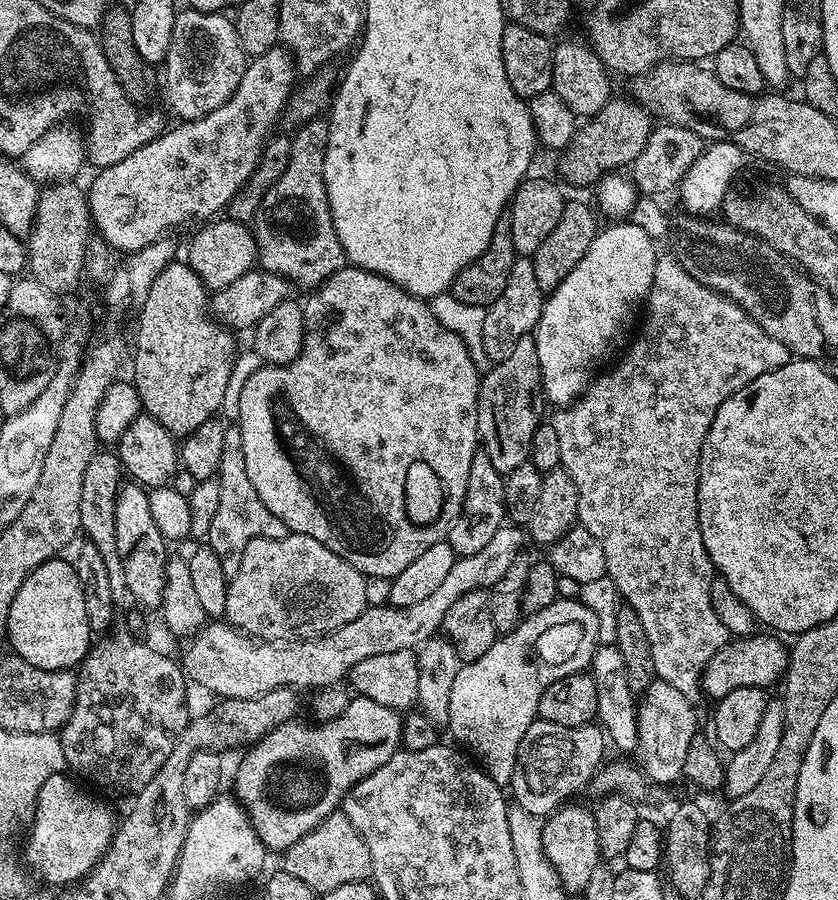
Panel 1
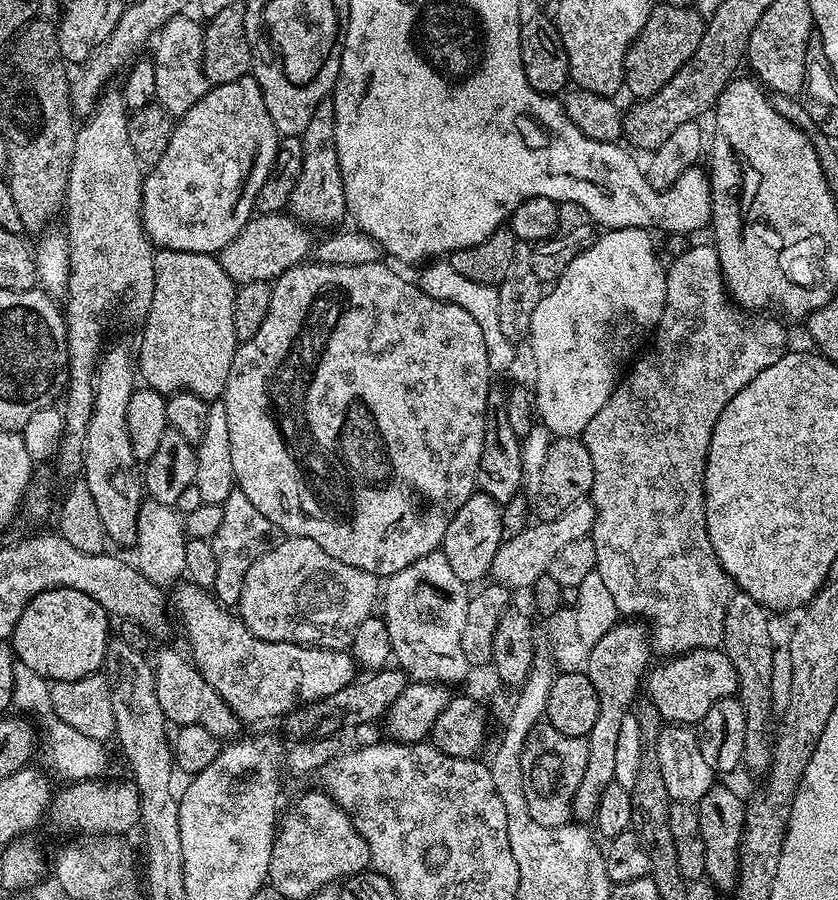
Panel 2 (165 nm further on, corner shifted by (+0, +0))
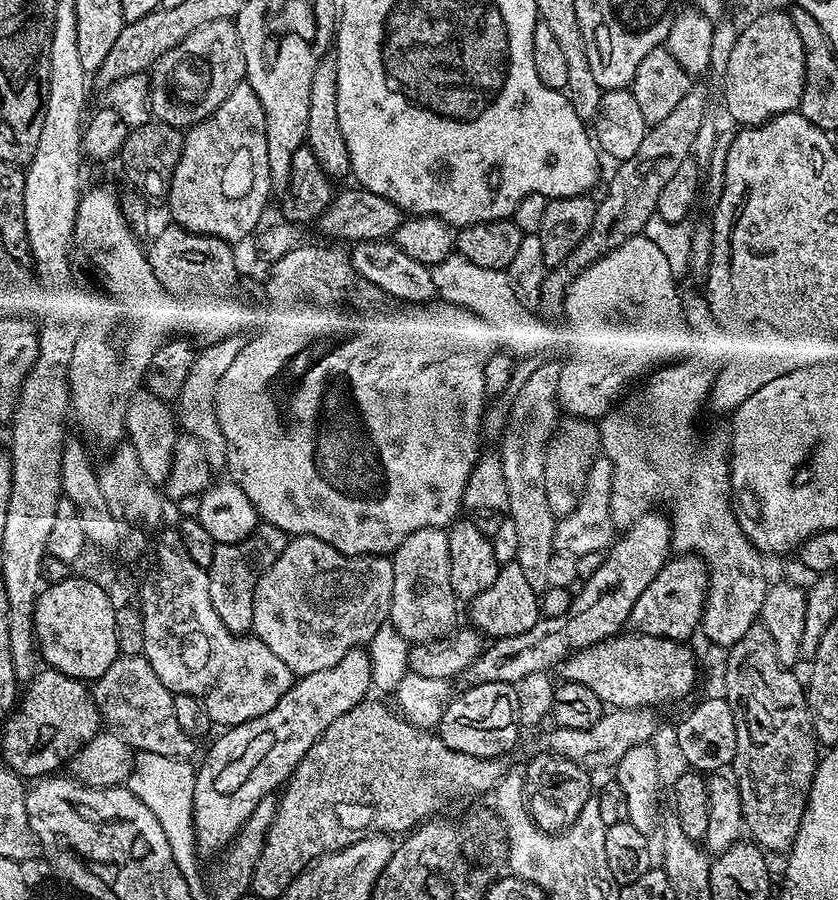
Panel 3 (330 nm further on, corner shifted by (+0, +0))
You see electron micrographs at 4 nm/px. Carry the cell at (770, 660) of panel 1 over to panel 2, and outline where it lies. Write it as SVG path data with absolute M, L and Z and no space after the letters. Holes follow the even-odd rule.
M719 647L694 649L693 652L682 653L663 662L665 664L658 665L656 669L653 667L646 676L646 696L658 710L661 721L685 726L699 725L714 702L737 695L738 678L734 662L730 662Z

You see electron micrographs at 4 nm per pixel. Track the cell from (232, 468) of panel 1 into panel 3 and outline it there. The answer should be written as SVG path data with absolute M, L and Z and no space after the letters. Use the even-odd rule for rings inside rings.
M257 523L256 531L250 533L246 539L237 544L217 544L214 550L214 562L208 567L208 581L210 582L210 602L214 610L218 610L218 618L231 632L244 634L252 627L254 610L252 609L252 595L258 586L258 578L269 568L286 550L289 535L273 524Z

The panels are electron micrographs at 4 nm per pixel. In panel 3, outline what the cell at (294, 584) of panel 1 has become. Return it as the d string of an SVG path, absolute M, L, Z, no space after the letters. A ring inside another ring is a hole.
M293 536L289 539L286 550L282 550L282 554L278 554L278 558L266 569L262 578L258 578L258 586L252 595L254 618L252 619L251 631L259 640L266 642L266 646L270 646L271 652L278 658L282 658L282 662L286 662L286 666L290 666L293 677L299 678L306 674L318 674L318 670L330 670L330 666L342 662L342 658L346 658L346 654L350 654L350 650L369 643L369 640L377 633L378 626L389 620L393 589L394 566L388 556L344 556L338 550L334 550L334 546L330 546L313 536Z

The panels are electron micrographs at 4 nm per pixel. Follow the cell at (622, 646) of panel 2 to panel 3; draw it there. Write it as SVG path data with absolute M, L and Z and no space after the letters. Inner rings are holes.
M680 554L669 559L664 569L642 590L630 621L642 636L665 636L668 640L687 641L692 631L700 628L704 603L708 597L708 566L695 554Z

